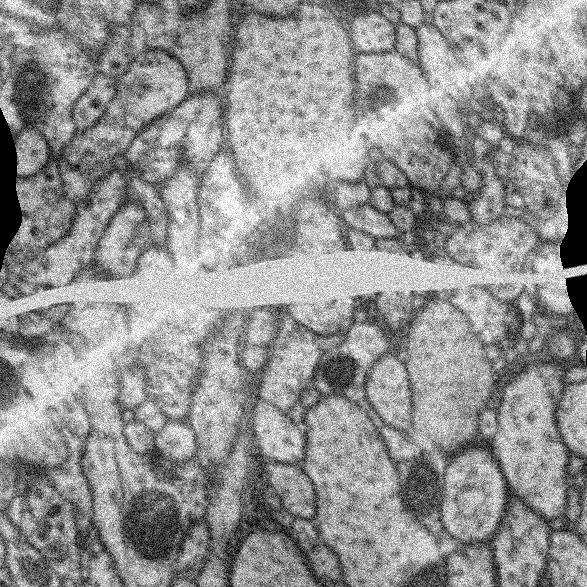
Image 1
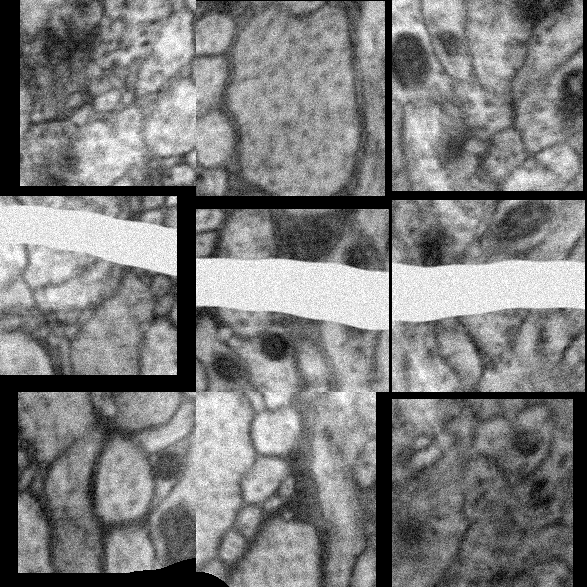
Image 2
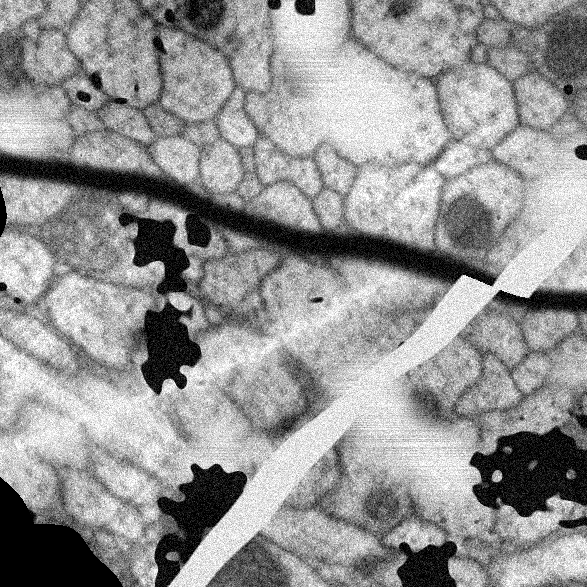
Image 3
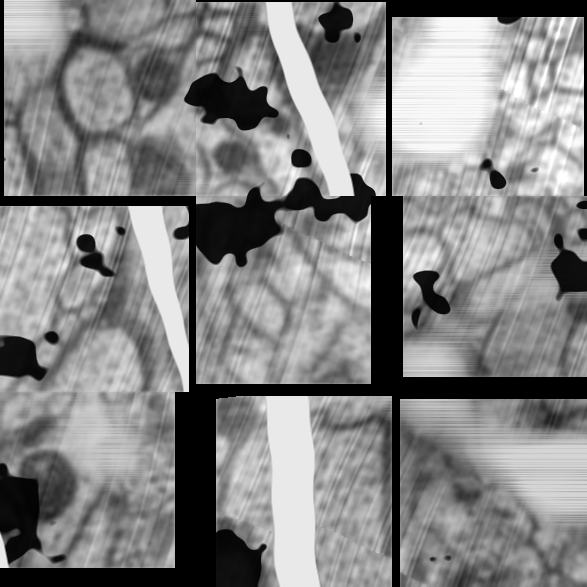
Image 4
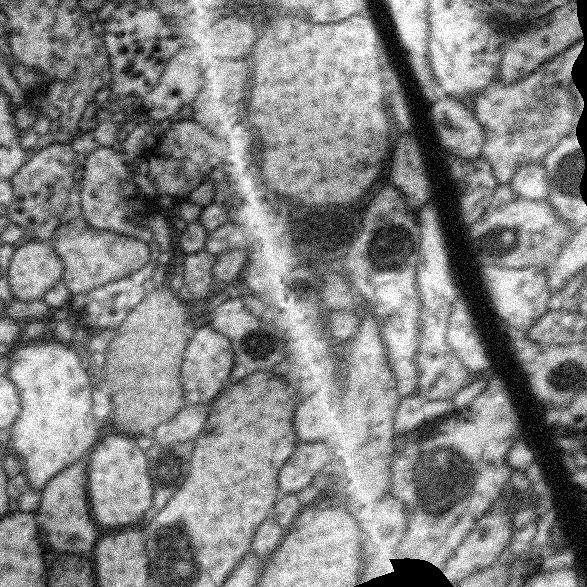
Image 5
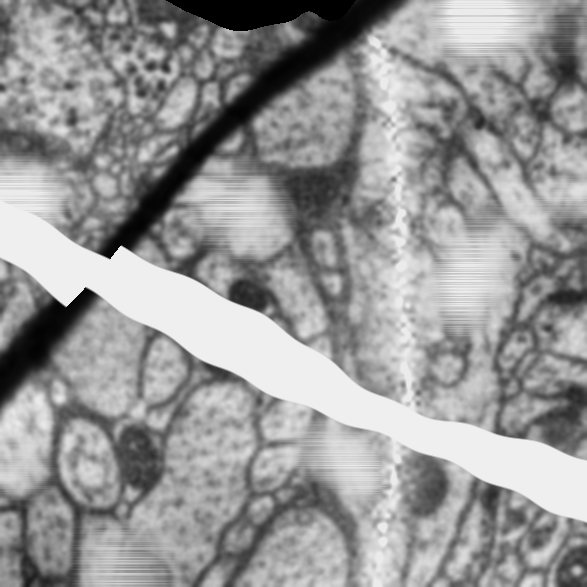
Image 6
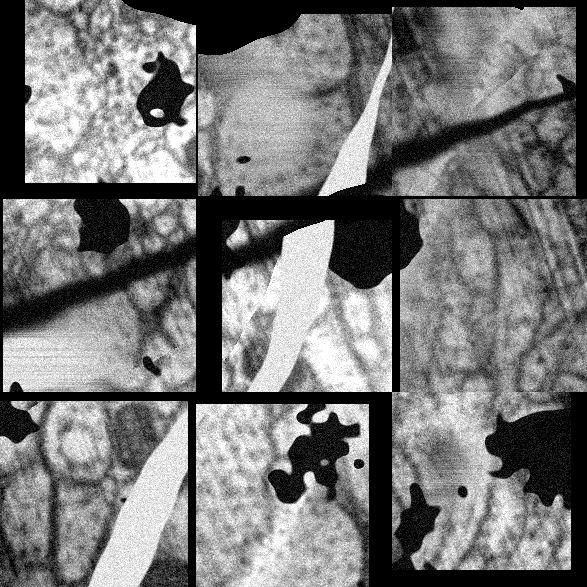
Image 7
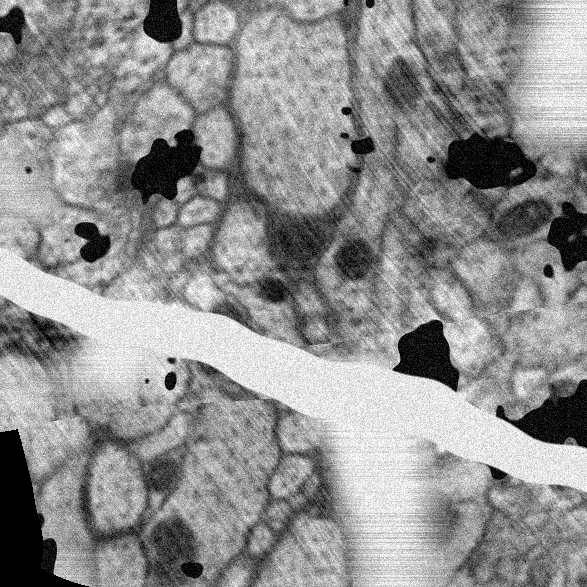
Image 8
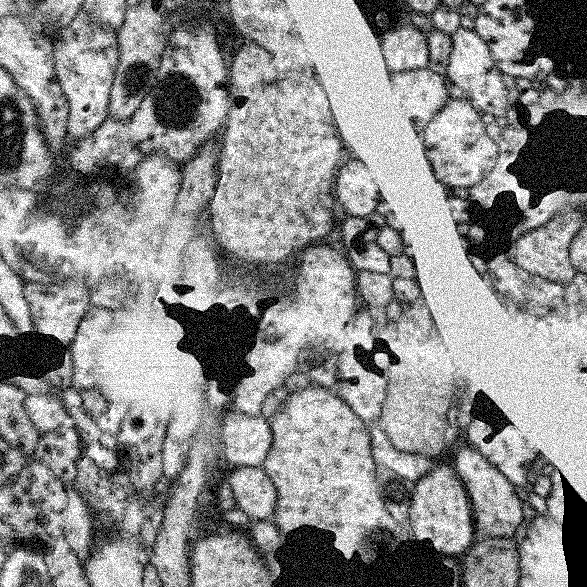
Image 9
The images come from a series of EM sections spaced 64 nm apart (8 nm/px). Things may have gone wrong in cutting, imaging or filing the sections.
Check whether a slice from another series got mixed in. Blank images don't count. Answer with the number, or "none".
3

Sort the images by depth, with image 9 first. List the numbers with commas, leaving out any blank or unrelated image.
9, 2, 8, 5, 4, 1, 6, 7

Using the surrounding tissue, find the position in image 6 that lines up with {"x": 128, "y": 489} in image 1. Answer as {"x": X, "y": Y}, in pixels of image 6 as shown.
{"x": 460, "y": 416}

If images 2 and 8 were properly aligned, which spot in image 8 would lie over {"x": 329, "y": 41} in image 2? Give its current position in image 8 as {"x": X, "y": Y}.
{"x": 328, "y": 56}

